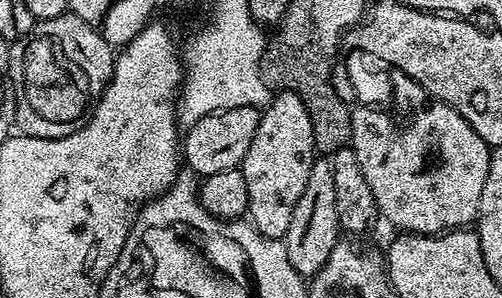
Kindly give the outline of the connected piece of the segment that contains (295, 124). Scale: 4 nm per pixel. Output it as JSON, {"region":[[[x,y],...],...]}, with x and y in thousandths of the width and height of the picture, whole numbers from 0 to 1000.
{"region":[[[550,305],[518,376],[506,473],[498,473],[498,500],[490,500],[490,527],[476,557],[490,594],[490,721],[516,789],[564,805],[570,768],[578,768],[578,715],[586,715],[602,634],[610,634],[610,604],[631,527],[625,433],[602,326],[584,305]]]}

